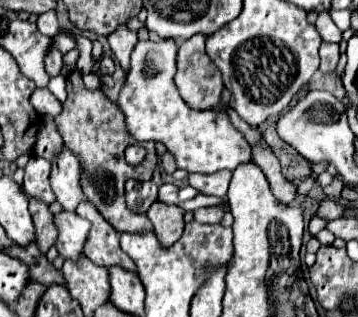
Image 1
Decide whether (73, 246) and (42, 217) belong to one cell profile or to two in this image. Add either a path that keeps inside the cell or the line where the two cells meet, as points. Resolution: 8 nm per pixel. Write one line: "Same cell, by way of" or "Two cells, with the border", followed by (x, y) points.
Two cells, with the border (54, 215), (55, 226), (58, 228), (59, 231), (59, 235), (57, 241), (55, 242), (55, 245)

